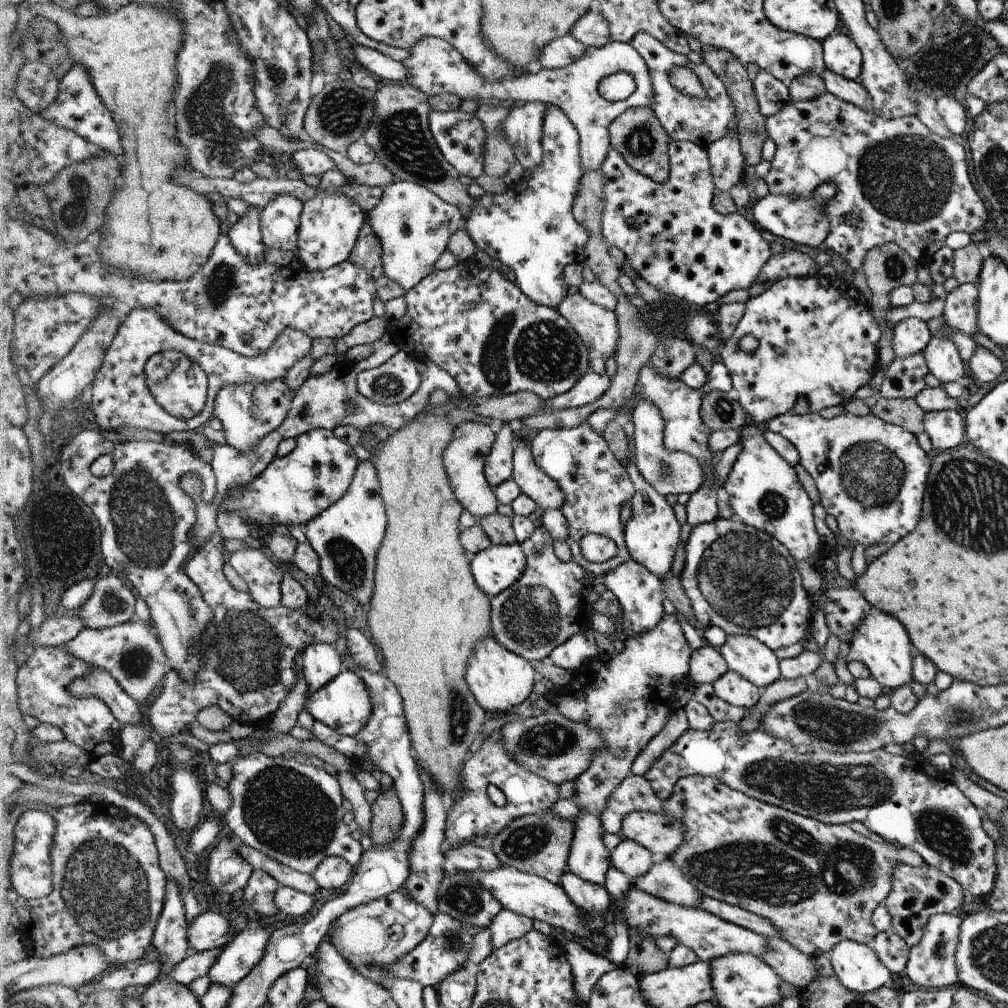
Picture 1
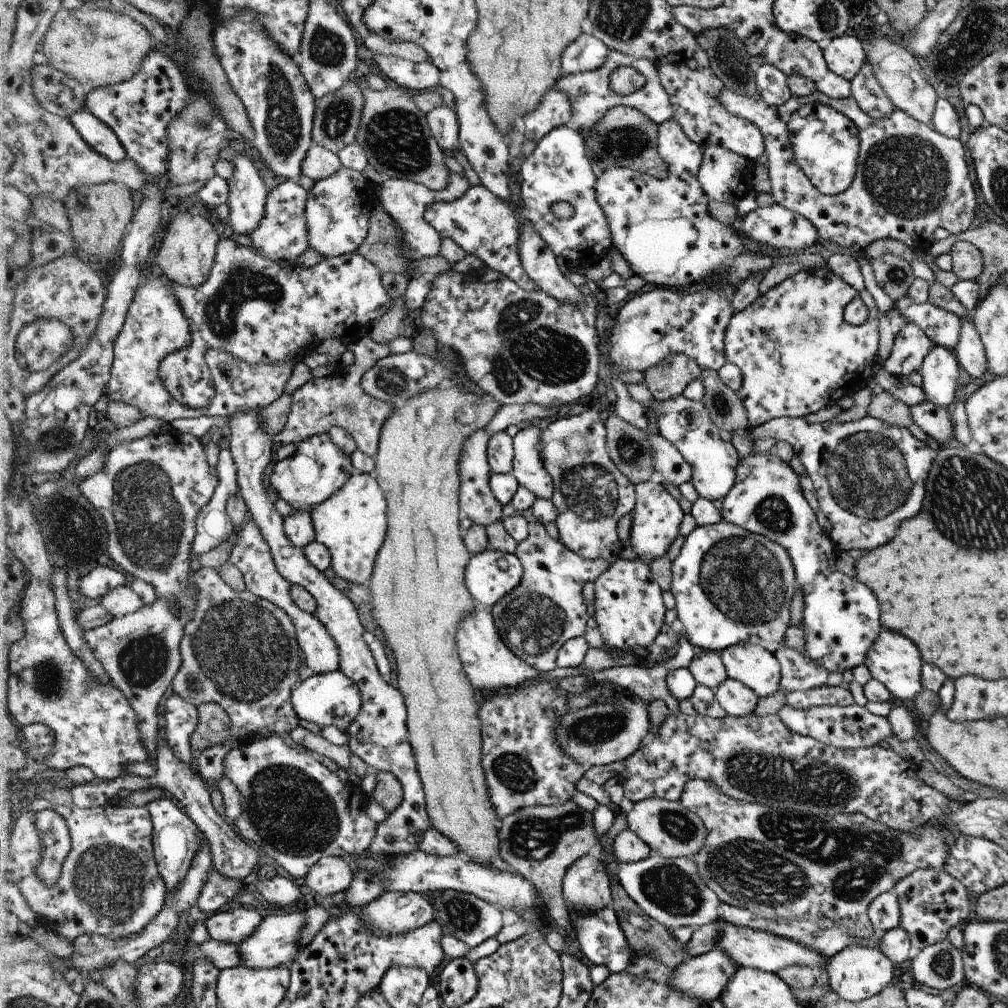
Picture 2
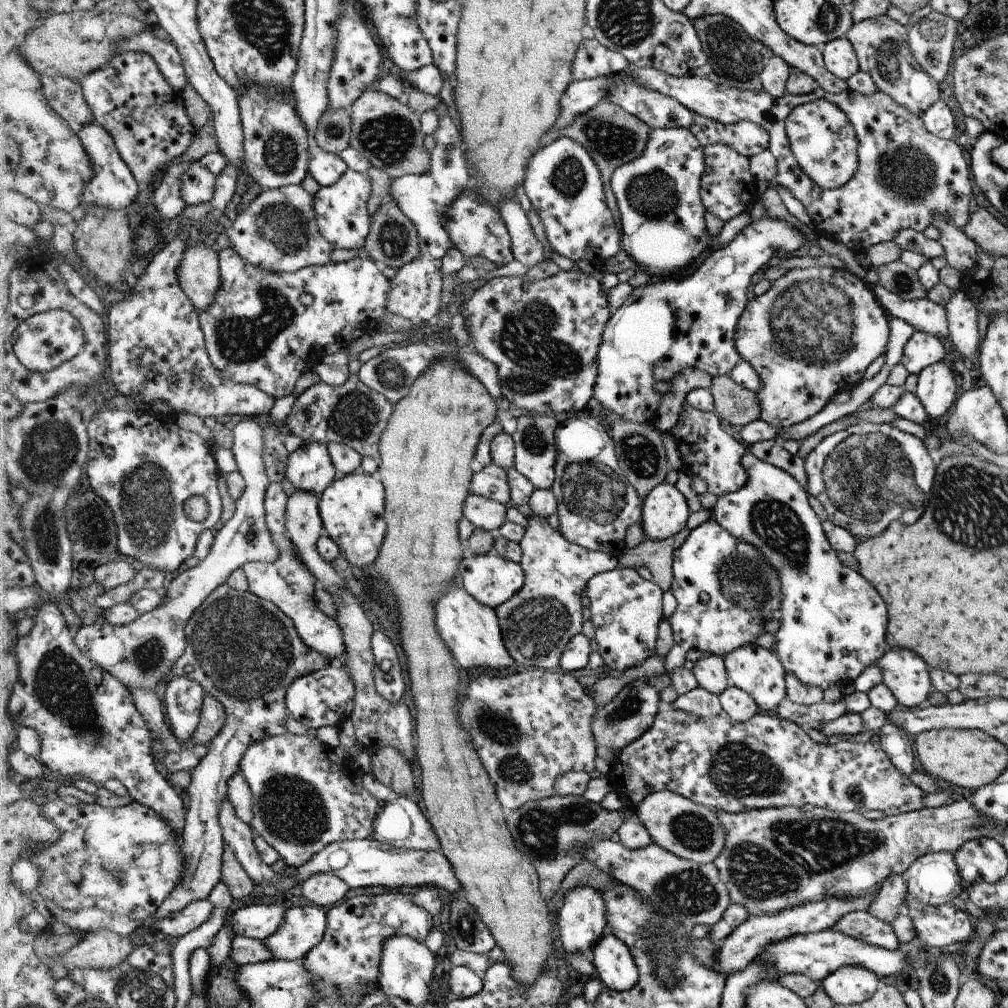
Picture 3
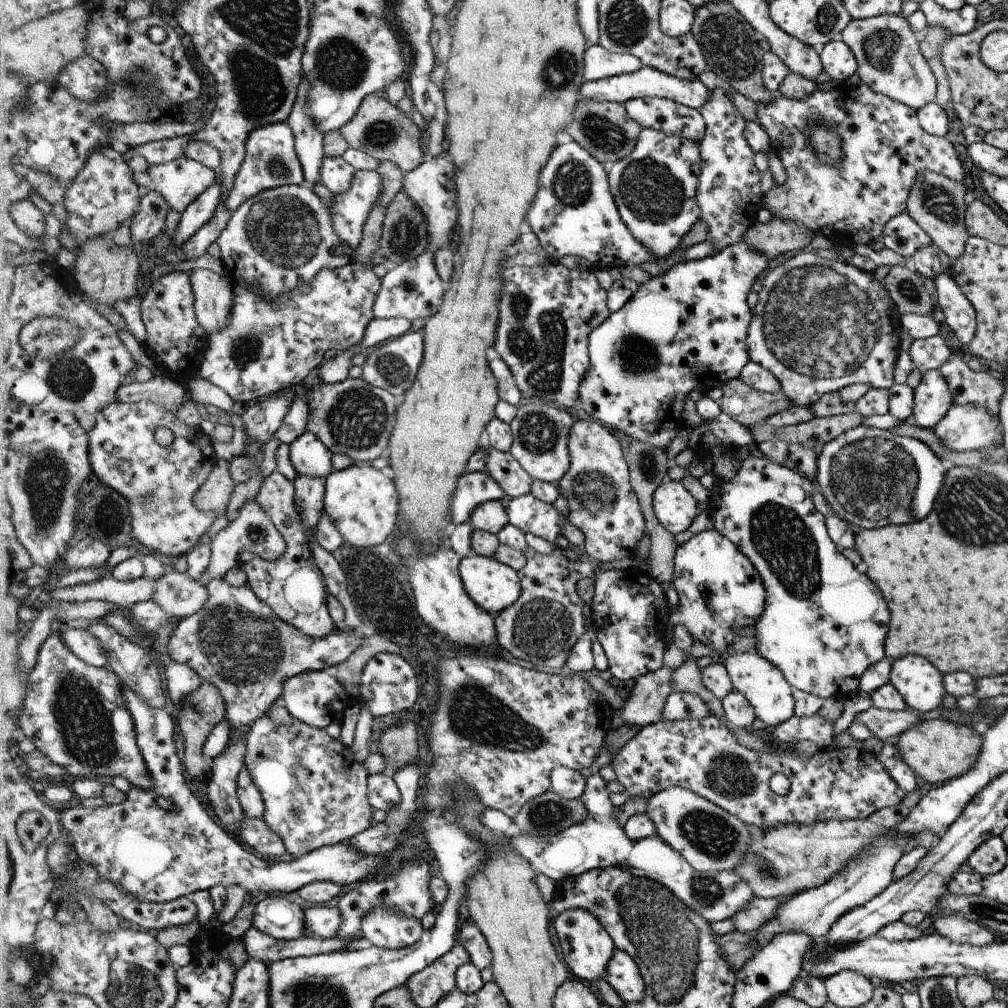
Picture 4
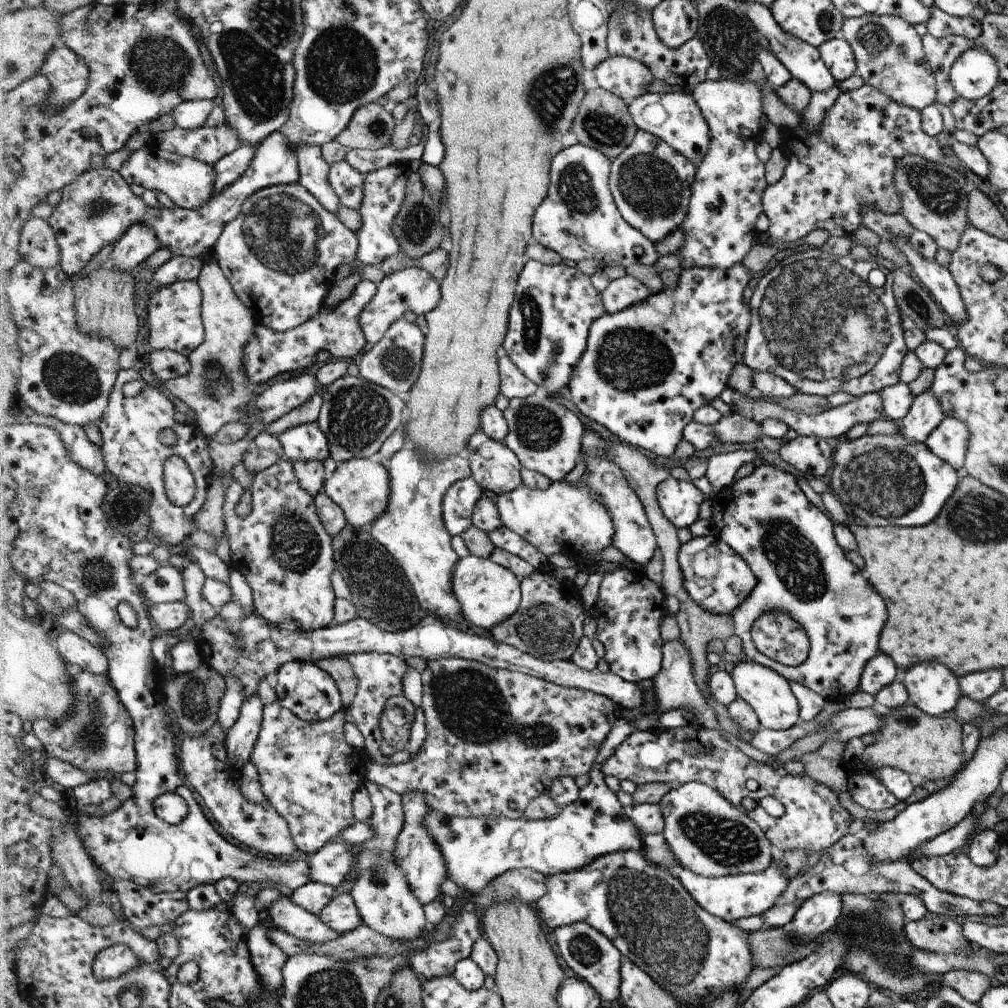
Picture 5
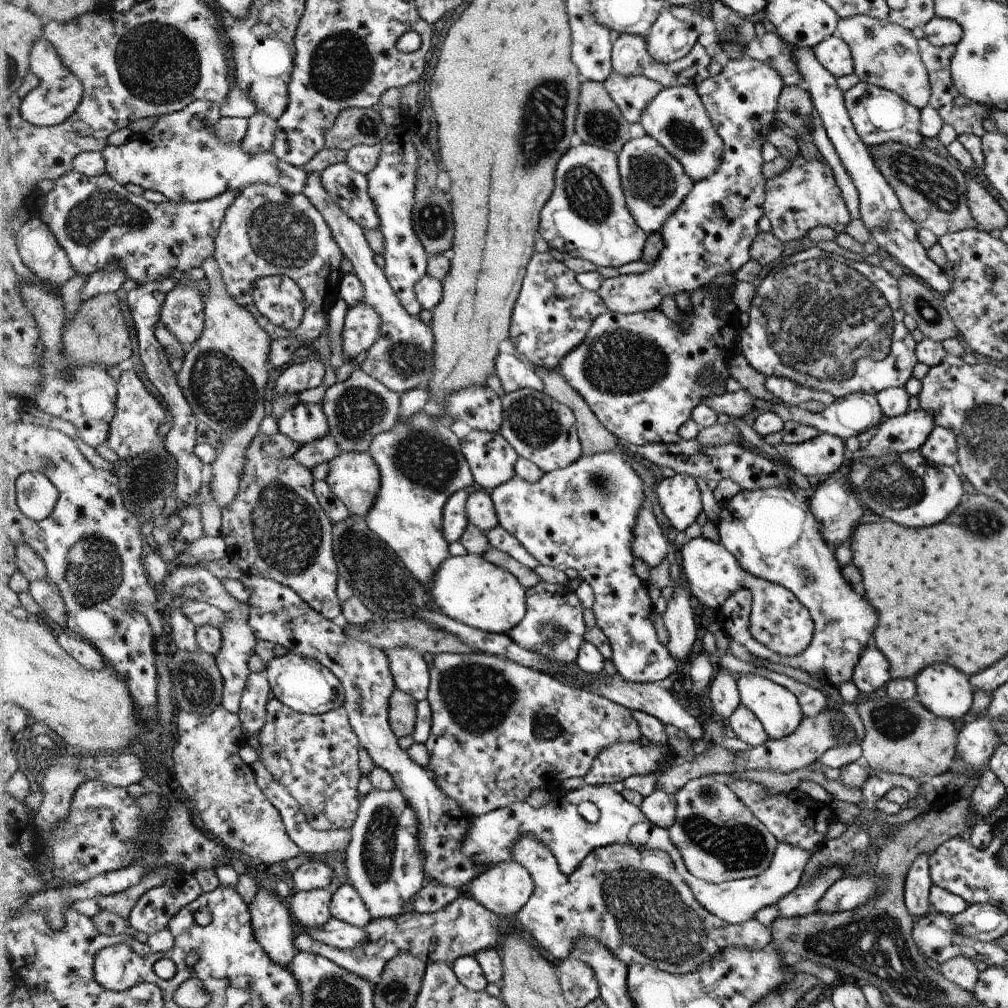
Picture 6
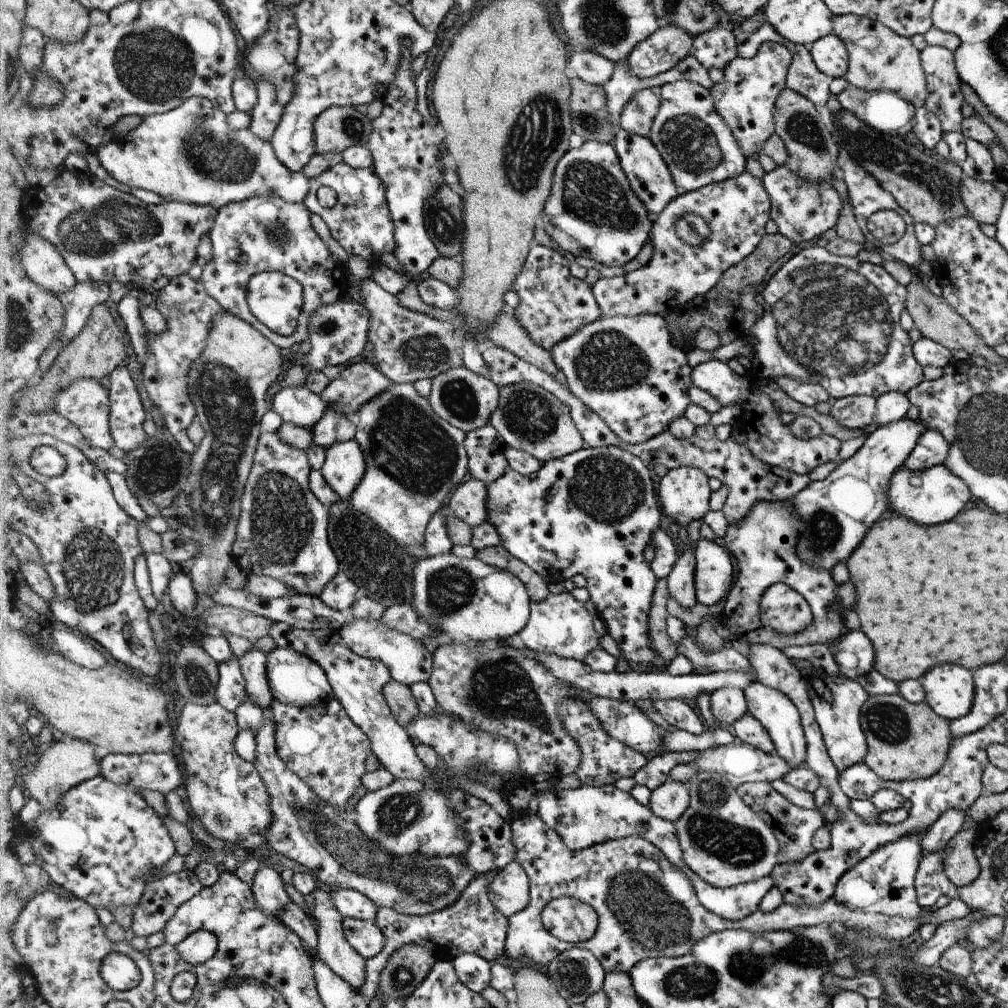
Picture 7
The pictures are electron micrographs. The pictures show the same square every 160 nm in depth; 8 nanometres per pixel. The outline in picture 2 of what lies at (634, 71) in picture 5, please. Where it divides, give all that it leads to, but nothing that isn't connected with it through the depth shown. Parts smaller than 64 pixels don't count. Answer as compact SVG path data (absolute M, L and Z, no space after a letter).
M594 35L576 38L563 54L563 75L584 74L604 64L610 48Z

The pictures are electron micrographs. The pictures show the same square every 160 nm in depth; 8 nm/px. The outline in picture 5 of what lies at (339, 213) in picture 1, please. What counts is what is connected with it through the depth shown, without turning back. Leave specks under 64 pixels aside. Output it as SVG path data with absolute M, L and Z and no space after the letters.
M408 161L396 162L369 172L365 176L363 202L359 208L362 223L360 228L355 231L359 239L358 260L364 265L381 264L384 257L401 252L399 242L390 232L390 225L404 200L406 181L411 173L409 164Z

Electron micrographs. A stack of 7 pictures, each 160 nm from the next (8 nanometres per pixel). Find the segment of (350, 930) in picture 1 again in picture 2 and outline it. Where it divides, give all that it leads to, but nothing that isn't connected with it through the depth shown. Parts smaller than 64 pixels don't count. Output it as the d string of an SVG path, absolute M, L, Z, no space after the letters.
M385 892L360 910L368 930L374 928L380 935L411 933L427 925L435 916L432 900L412 892Z

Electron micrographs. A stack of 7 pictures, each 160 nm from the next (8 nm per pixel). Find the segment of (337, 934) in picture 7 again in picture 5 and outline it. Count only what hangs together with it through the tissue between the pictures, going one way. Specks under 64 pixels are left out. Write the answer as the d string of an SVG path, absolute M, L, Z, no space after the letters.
M310 880L305 885L293 890L290 899L304 910L319 916L324 908L334 900L334 894L336 894L335 887Z

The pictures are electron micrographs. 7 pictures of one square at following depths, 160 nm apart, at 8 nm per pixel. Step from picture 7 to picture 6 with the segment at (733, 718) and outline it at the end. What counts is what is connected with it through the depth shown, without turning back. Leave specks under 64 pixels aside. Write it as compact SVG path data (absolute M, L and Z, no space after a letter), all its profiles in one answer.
M726 670L715 672L706 697L718 717L728 718L741 704L736 676Z

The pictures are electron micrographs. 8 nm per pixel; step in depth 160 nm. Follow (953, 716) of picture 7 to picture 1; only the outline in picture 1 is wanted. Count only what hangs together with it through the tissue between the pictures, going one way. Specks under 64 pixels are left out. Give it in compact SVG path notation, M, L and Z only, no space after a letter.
M876 609L870 610L866 620L858 626L854 641L850 643L848 661L863 662L874 677L884 688L898 689L902 685L910 685L914 679L914 643L910 632L894 615L883 613Z

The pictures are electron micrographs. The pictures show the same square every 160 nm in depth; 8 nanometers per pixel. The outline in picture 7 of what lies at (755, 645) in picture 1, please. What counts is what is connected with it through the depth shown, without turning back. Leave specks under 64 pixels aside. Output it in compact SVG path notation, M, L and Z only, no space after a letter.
M758 680L752 681L743 691L748 703L748 713L762 723L772 739L775 751L789 762L791 768L804 766L807 758L807 739L803 730L802 715L795 703L780 690L763 685Z

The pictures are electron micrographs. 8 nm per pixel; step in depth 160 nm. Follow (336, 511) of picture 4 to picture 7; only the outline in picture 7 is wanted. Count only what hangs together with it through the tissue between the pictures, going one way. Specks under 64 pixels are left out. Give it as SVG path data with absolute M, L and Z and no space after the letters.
M355 439L333 444L325 450L325 461L320 471L339 498L350 501L366 476L366 455Z

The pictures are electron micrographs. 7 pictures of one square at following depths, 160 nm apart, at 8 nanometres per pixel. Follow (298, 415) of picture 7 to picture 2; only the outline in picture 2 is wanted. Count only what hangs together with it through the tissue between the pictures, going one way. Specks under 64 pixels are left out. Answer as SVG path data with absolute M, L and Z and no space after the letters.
M323 433L302 442L290 458L273 461L268 485L274 499L286 501L293 511L310 513L317 505L343 489L353 476L353 470L351 458L332 442L329 433Z

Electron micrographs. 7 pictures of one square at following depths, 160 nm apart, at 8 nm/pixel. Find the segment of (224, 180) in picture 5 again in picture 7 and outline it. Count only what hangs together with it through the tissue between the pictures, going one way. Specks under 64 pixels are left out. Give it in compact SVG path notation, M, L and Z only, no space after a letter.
M259 81L258 104L251 110L250 129L261 139L270 141L282 120L286 108L278 101L274 83Z

